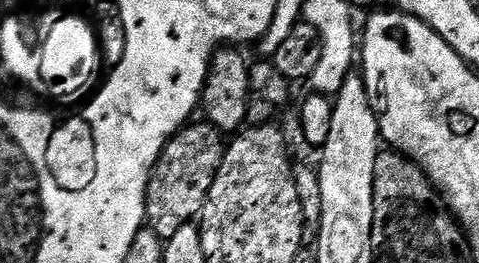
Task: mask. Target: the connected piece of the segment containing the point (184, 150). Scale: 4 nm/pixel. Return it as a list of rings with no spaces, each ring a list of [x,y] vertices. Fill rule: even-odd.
[[[211,123],[196,124],[185,125],[168,142],[152,168],[152,178],[148,184],[146,225],[162,239],[174,236],[183,225],[193,224],[203,214],[204,204],[208,201],[214,179],[224,161],[225,134]]]

